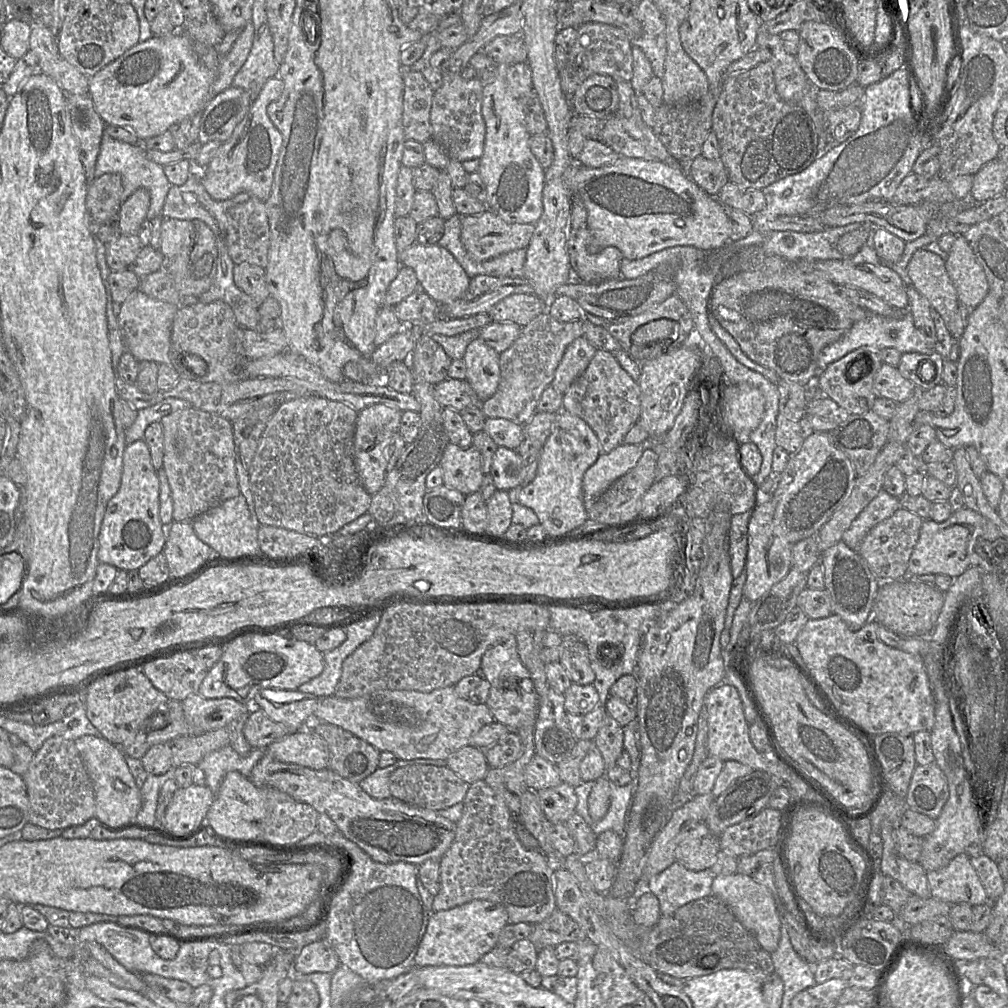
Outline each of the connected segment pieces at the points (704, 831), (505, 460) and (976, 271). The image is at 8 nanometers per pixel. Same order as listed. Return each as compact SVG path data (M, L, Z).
M700 823L677 846L675 860L686 869L701 871L710 869L719 851L719 836L714 835L705 823Z
M498 447L489 470L498 490L518 490L525 484L525 463L515 449Z
M962 235L956 236L945 268L956 289L959 304L973 310L986 297L989 287L983 268Z

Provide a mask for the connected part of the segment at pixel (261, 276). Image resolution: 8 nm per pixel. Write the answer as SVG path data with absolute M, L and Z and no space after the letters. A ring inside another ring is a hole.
M247 262L235 264L233 278L237 287L250 296L257 305L261 305L270 297L264 268Z

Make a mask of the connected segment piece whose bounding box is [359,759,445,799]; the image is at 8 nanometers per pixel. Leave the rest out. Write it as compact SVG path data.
M434 759L397 760L396 763L391 766L377 768L377 770L374 771L371 775L359 782L359 785L367 794L375 799L390 798L390 775L396 769L410 765L444 766L445 761Z

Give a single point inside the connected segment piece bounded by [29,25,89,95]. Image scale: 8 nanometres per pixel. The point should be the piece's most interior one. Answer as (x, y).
(43, 42)

